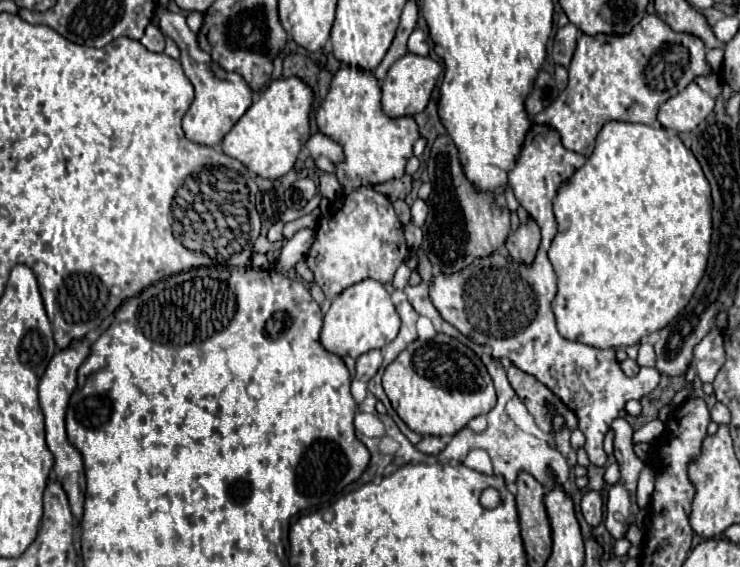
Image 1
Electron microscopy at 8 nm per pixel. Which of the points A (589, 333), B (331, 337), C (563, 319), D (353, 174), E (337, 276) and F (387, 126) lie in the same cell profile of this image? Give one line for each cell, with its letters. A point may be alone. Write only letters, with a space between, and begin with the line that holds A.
A C
B
D F
E

